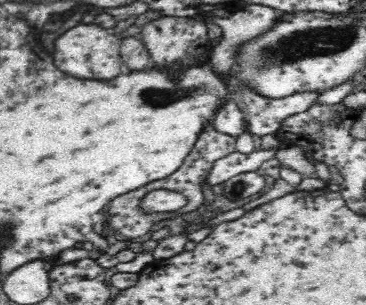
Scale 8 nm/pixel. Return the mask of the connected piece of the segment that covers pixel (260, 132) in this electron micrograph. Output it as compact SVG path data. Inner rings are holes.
M242 88L241 91L249 132L260 137L278 134L288 117L307 111L319 95L318 92L302 92L282 99L270 99L258 96L250 88Z

